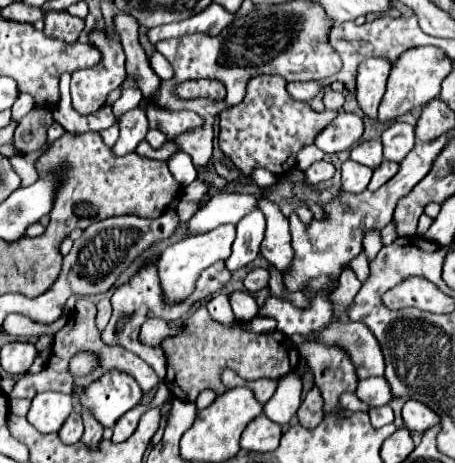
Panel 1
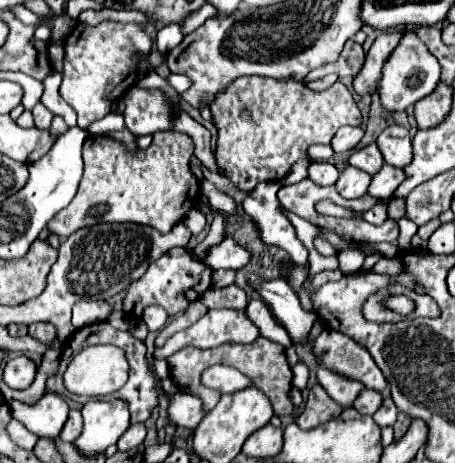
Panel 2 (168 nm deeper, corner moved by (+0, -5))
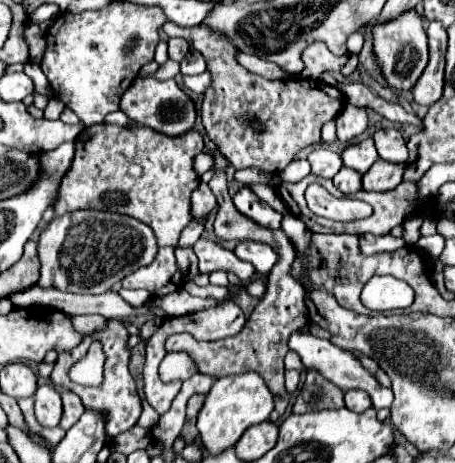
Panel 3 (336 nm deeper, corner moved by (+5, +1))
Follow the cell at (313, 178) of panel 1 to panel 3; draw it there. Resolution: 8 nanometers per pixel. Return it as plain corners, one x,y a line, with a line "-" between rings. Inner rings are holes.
315,147
309,155
307,155
309,163
311,163
311,173
317,177
329,177
333,179
335,173
339,173
339,169
343,167
341,155
327,149
327,147

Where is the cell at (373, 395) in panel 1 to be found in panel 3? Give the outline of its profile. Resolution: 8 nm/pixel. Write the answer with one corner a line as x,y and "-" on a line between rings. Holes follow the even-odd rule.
347,391
345,393
345,407
355,413
363,413
371,407
371,397
365,391

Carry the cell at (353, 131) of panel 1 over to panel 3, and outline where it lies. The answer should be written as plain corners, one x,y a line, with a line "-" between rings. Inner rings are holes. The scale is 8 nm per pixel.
345,103
337,117
337,139
351,141
367,129
367,109

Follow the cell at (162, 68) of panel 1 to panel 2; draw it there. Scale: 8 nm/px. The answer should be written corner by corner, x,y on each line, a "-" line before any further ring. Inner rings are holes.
170,73
166,77
166,81
178,91
178,93
184,93
188,87
190,87
190,79
186,75
178,75
178,73

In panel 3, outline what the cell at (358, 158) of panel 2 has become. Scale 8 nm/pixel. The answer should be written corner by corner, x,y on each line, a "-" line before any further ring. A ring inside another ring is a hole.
365,139
361,143
355,143
355,145
349,145
343,149
341,153
343,157
343,163
349,167
349,169
355,169
357,173
367,173
367,169
379,159
377,151
375,151
375,145
373,145
373,139

